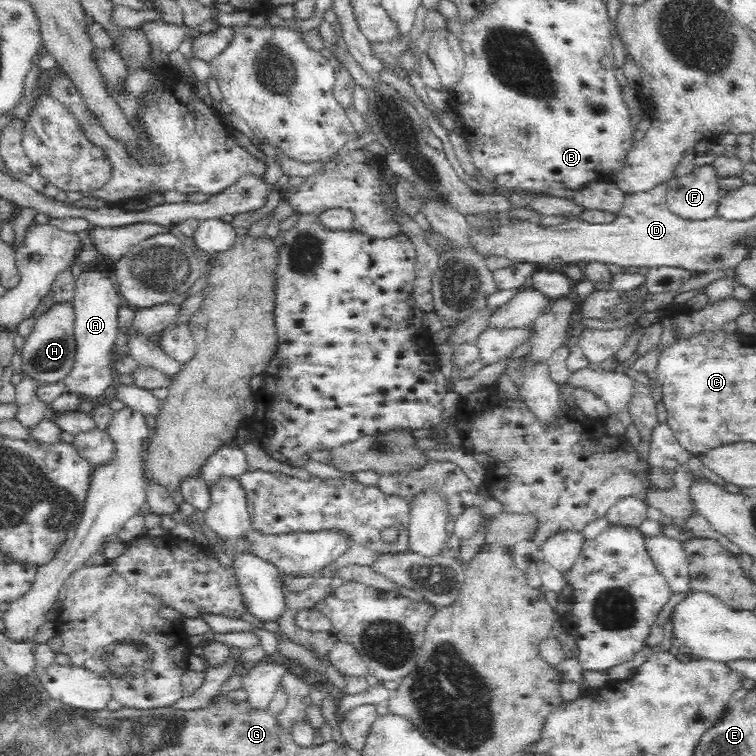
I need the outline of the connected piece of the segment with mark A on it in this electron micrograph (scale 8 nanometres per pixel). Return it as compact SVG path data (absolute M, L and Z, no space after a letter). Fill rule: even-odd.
M92 264L90 269L83 269L74 280L72 303L75 310L76 360L70 374L62 381L67 386L67 392L95 401L116 382L113 347L118 334L118 309L124 304L124 299L114 283L113 275L96 270L95 264Z

